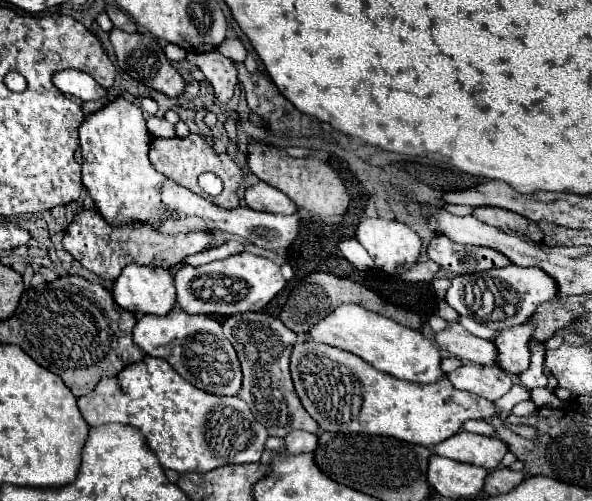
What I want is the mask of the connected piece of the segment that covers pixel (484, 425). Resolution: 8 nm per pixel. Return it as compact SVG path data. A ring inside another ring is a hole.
M466 421L464 431L486 435L486 437L496 437L496 429L488 421Z

